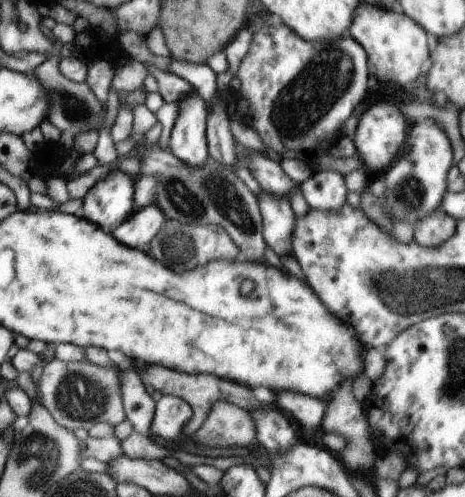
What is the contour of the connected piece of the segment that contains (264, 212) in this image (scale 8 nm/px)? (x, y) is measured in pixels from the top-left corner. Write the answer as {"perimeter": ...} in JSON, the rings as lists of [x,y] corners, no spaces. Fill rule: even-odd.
{"perimeter":[[[258,192],[258,208],[262,218],[263,240],[279,258],[280,256],[292,256],[290,252],[290,240],[294,230],[295,215],[290,209],[289,202],[284,198],[276,198],[266,192]]]}

